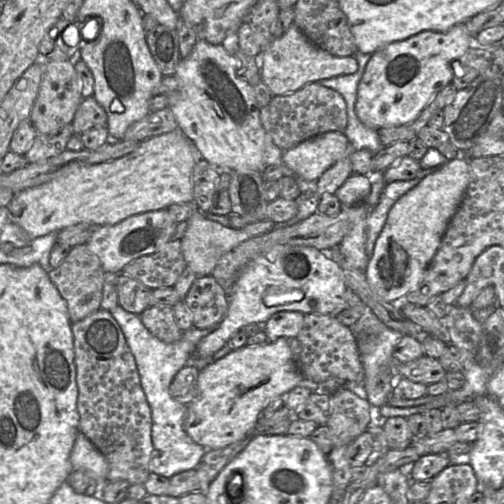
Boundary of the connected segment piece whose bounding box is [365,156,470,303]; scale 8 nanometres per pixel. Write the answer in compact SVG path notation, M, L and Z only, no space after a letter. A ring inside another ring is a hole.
M459 156L425 176L392 206L365 270L371 290L383 302L402 302L422 281L450 220L461 204L469 180L469 160Z

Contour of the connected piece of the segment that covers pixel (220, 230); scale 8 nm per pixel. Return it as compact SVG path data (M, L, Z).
M195 210L187 219L186 229L180 238L181 252L186 263L186 268L190 269L197 277L211 275L217 262L224 254L242 242L272 230L273 227L273 221L264 220L250 223L241 229L234 229L214 222L208 219L204 213Z

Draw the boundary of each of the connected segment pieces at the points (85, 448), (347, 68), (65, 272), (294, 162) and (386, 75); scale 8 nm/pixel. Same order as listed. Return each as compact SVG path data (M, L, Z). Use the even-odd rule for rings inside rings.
M81 432L78 433L70 454L73 470L86 470L99 481L105 481L109 466L93 443Z
M295 24L281 37L272 38L263 53L254 58L258 59L261 79L273 96L293 93L309 83L353 74L358 70L358 62L354 56L337 57L330 54L310 42Z
M86 244L71 248L62 263L48 272L49 278L67 304L71 323L75 323L100 309L105 271L99 258L89 251Z
M331 131L309 138L285 150L283 162L298 177L317 181L320 176L350 150L344 132Z
M465 23L446 32L425 30L405 40L392 42L371 55L358 85L355 111L360 121L369 128L400 126L413 122L435 95L452 83L457 61L474 44L474 37Z

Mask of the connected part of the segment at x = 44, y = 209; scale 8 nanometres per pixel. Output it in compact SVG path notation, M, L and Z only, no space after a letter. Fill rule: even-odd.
M177 127L169 133L140 142L133 152L121 158L94 165L70 165L48 182L15 194L7 208L12 220L32 238L80 223L114 225L132 215L193 202L192 173L195 164L201 159L197 147Z

